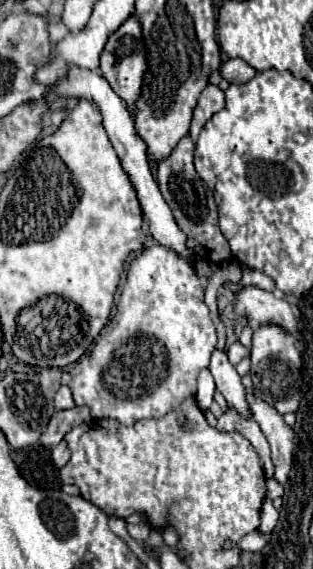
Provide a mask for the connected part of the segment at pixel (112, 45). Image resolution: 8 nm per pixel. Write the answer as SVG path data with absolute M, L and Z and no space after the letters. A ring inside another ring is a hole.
M128 17L108 39L102 55L100 55L100 71L102 77L110 83L112 91L126 103L130 111L136 111L136 101L142 91L142 83L148 71L148 49L142 37L142 25L138 17Z

